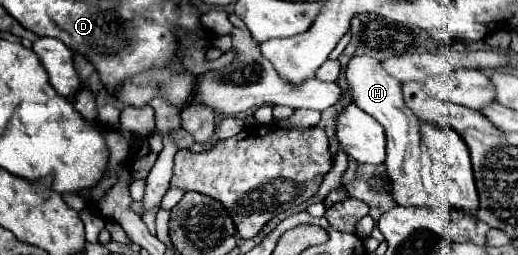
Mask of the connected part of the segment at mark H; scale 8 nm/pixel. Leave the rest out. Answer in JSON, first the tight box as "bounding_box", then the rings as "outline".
{"bounding_box":[346,56,430,206],"outline":[[[358,56],[350,60],[346,68],[346,78],[350,82],[354,102],[370,114],[374,120],[378,120],[384,126],[388,146],[386,146],[386,176],[390,180],[390,196],[398,206],[430,206],[428,194],[424,192],[422,180],[420,180],[420,132],[418,132],[418,118],[414,112],[404,104],[402,98],[402,82],[392,78],[374,58]]]}

